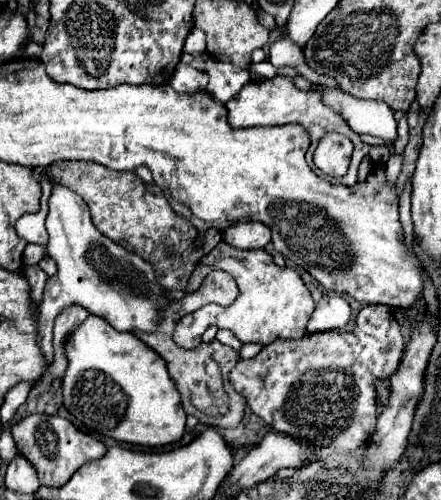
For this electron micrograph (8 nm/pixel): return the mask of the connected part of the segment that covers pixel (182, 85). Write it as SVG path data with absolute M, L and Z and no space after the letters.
M182 62L176 66L176 72L170 82L170 86L176 92L202 92L206 90L206 84L208 84L208 74L202 68L194 68Z

